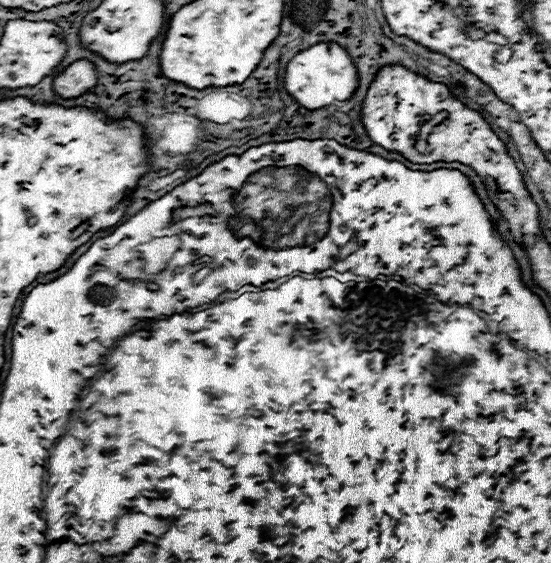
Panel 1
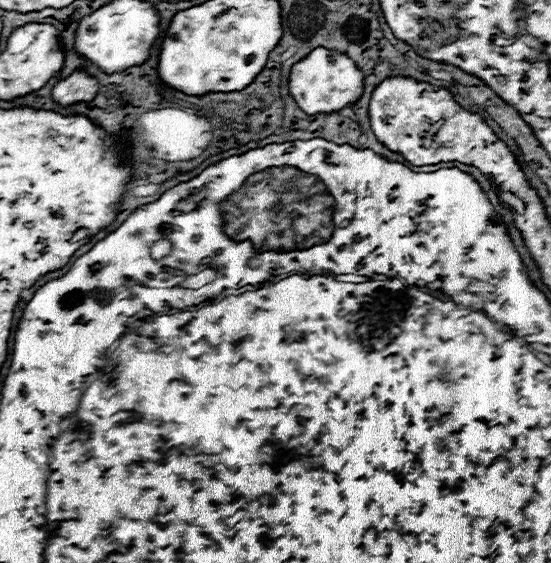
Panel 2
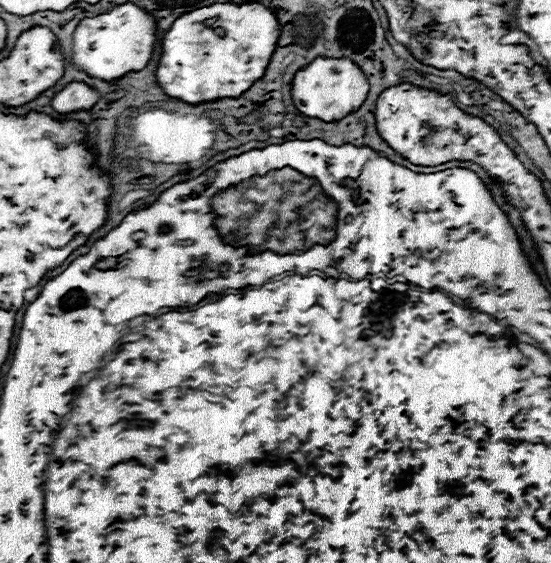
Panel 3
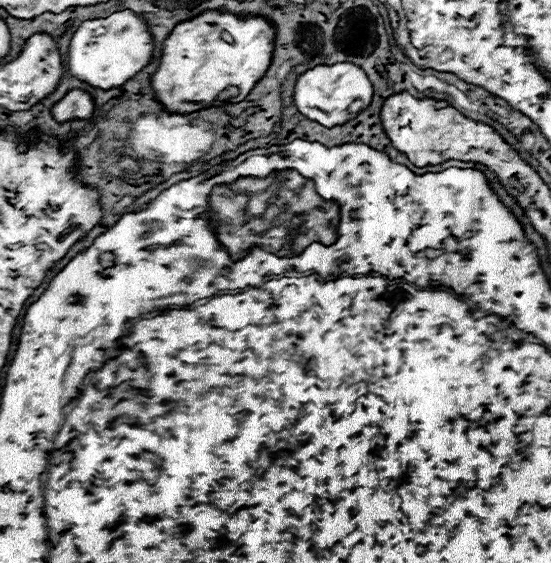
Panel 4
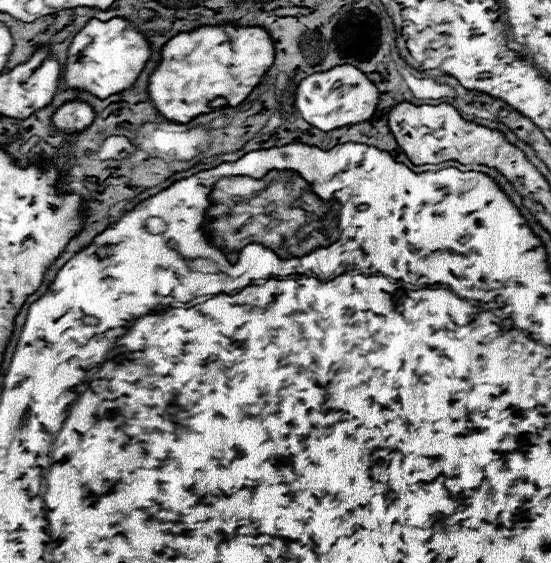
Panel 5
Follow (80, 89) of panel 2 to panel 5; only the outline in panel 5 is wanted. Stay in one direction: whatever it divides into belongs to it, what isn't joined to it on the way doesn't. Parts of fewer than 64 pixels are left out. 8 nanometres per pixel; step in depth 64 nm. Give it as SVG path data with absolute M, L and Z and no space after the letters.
M76 98L70 102L64 102L52 116L52 122L56 130L60 132L74 132L90 126L94 120L94 110L88 102Z

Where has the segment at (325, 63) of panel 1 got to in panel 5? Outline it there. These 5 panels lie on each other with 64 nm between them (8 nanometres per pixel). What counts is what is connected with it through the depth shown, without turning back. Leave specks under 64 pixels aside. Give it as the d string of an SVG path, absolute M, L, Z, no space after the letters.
M342 64L338 68L330 68L326 72L314 72L306 76L296 86L296 100L294 100L294 106L300 112L300 116L308 124L314 124L324 132L372 118L372 114L376 112L376 104L378 104L376 86L366 78L364 72L360 72L352 64Z

